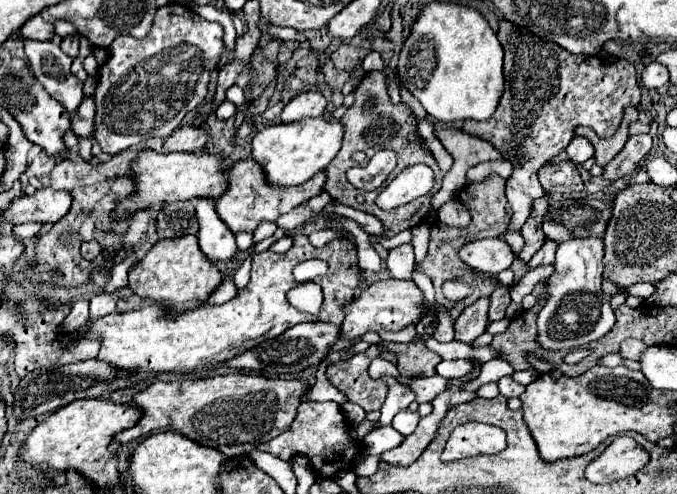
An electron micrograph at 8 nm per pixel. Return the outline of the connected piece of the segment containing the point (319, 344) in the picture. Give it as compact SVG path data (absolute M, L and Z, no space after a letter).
M307 322L297 324L289 330L285 330L281 336L273 340L265 340L259 344L259 348L251 348L251 352L245 352L243 356L237 356L235 360L229 360L225 366L245 370L245 372L263 372L267 378L287 378L287 380L303 380L305 384L315 382L315 372L319 364L325 360L327 352L333 348L333 344L339 340L341 328L327 322Z

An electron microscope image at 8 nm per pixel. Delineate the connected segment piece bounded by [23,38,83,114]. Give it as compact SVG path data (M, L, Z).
M23 38L25 54L35 72L35 78L43 84L47 94L61 102L69 114L83 100L83 84L69 72L71 58L53 42L39 42Z

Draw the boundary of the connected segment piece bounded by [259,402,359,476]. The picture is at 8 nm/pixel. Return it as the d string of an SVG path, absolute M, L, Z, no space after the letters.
M303 402L297 410L297 418L289 430L279 434L277 438L259 444L259 450L271 452L281 460L291 460L295 454L303 454L311 460L313 470L319 476L333 476L345 468L351 468L353 458L357 454L357 442L353 442L347 434L347 422L341 412L341 406L335 402Z

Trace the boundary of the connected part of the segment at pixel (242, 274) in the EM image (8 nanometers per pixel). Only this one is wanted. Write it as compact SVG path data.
M253 252L252 255L244 261L244 263L241 265L241 267L233 276L236 288L238 290L245 287L250 280L252 256L253 256Z

